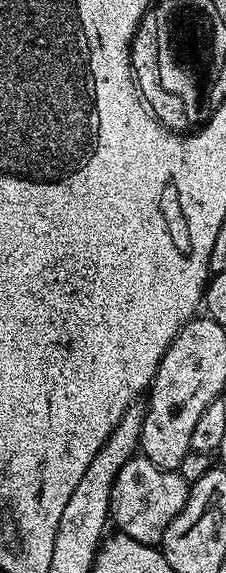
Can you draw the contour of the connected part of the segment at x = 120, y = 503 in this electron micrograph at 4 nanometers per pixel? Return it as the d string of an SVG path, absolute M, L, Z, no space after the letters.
M136 454L116 474L110 495L110 520L117 531L136 538L136 542L161 545L172 518L184 510L189 493L190 485L179 472L156 466L146 456Z

